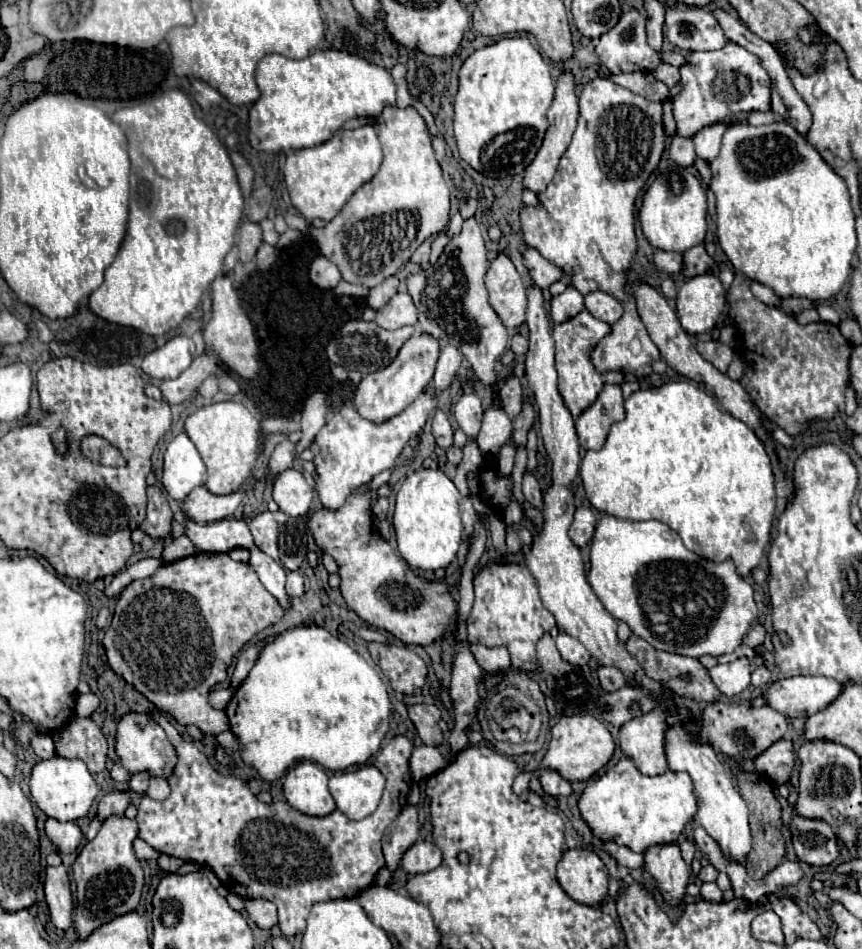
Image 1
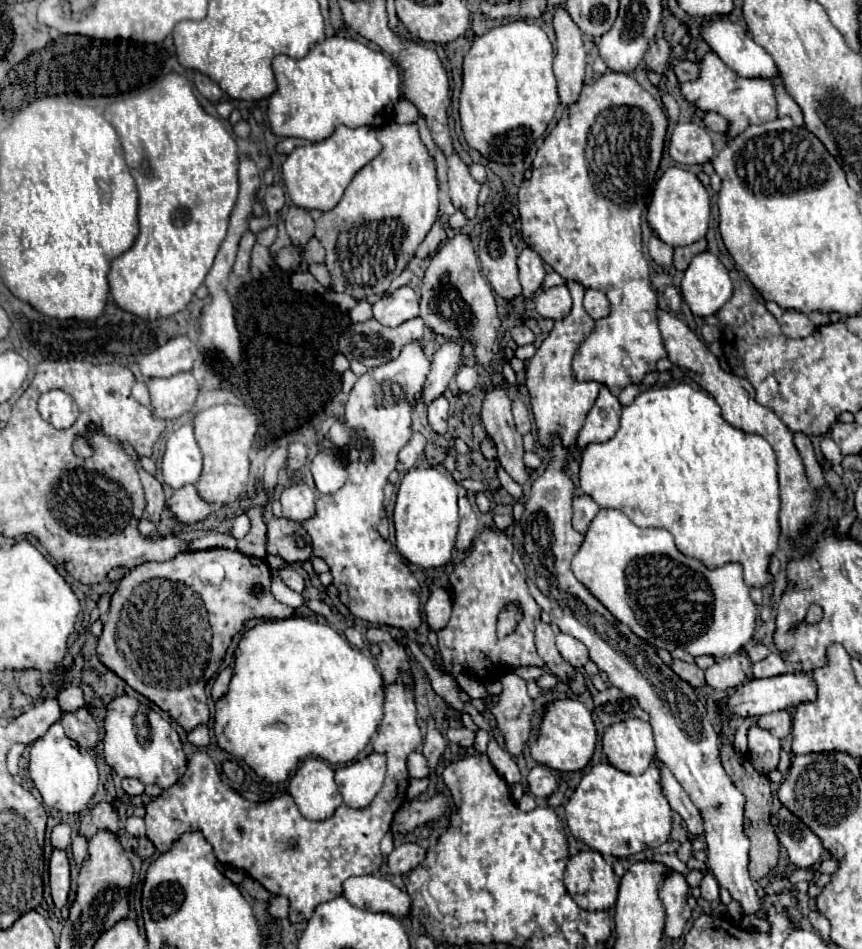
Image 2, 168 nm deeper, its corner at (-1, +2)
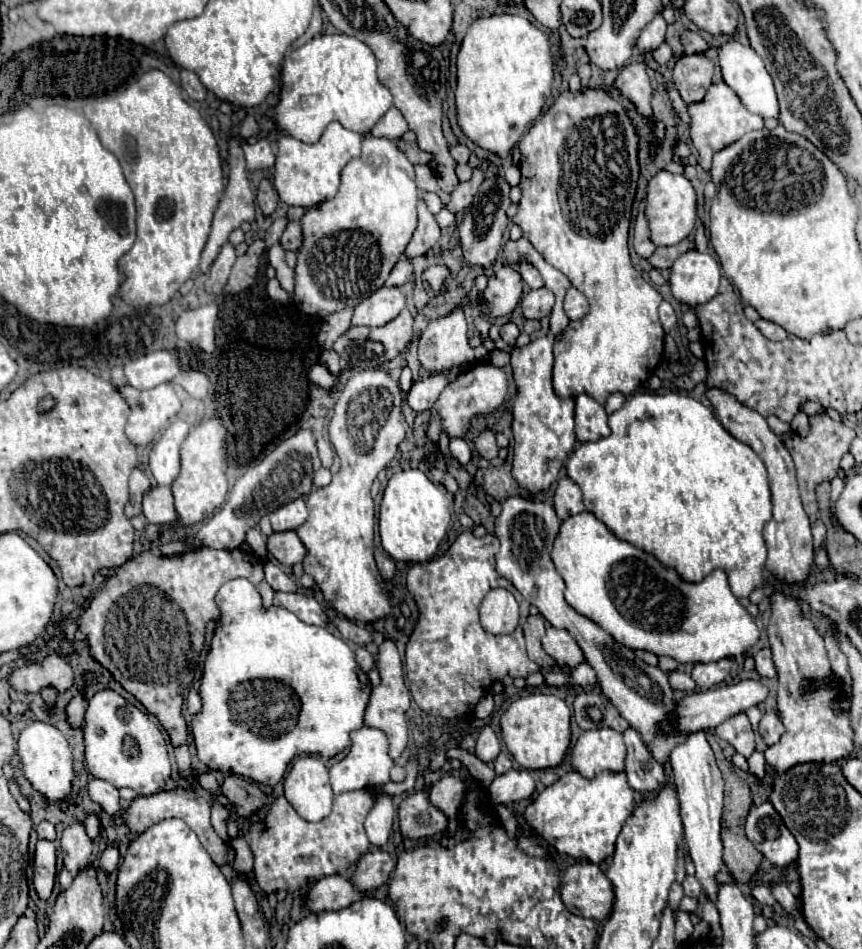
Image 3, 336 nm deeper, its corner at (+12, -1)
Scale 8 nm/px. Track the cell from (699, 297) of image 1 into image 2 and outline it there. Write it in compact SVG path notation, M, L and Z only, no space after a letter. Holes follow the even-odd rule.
M704 251L692 259L682 277L682 295L698 317L714 315L732 297L732 281L718 255Z

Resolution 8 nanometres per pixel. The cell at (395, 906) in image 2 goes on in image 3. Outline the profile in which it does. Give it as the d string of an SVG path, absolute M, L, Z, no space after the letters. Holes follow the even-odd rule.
M333 874L333 876L325 876L317 884L313 884L305 906L311 912L341 910L341 908L351 906L353 902L359 902L365 896L367 894L361 892L359 888L355 888L349 878Z

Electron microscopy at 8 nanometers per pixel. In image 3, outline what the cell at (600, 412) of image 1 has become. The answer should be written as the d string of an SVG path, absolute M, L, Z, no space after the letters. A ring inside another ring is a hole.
M581 394L575 398L575 436L579 442L595 442L609 434L607 412L591 396Z

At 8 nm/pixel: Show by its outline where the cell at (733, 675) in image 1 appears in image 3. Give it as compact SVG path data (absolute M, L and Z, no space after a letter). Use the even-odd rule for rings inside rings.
M723 658L709 664L695 664L691 676L701 690L707 690L721 684L729 676L729 668L731 668L731 660Z

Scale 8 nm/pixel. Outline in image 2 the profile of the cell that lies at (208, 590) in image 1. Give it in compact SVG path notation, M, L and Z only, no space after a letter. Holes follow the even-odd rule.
M230 549L184 551L170 561L142 563L120 579L120 583L110 599L108 621L104 623L104 631L98 639L98 659L110 671L114 671L120 679L124 679L134 691L138 691L140 695L154 701L180 727L184 727L186 731L192 731L194 727L208 723L208 719L210 719L206 691L204 691L206 681L218 671L220 661L222 661L232 637L244 627L244 623L248 619L266 619L266 617L286 619L286 617L294 615L292 607L274 599L274 595L270 593L270 581L272 581L272 573L264 559L254 559L240 551L230 551ZM252 585L262 585L264 595L254 597L250 593ZM178 589L184 593L192 591L194 595L186 593L186 607L180 607L180 615L186 613L184 617L188 621L184 623L184 627L174 629L174 623L176 623L174 595Z

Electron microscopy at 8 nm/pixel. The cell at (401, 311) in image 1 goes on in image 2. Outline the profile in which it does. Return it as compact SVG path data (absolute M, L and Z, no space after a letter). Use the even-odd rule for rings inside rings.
M400 287L374 303L374 319L386 327L398 327L418 315L418 301L420 295L412 287Z

